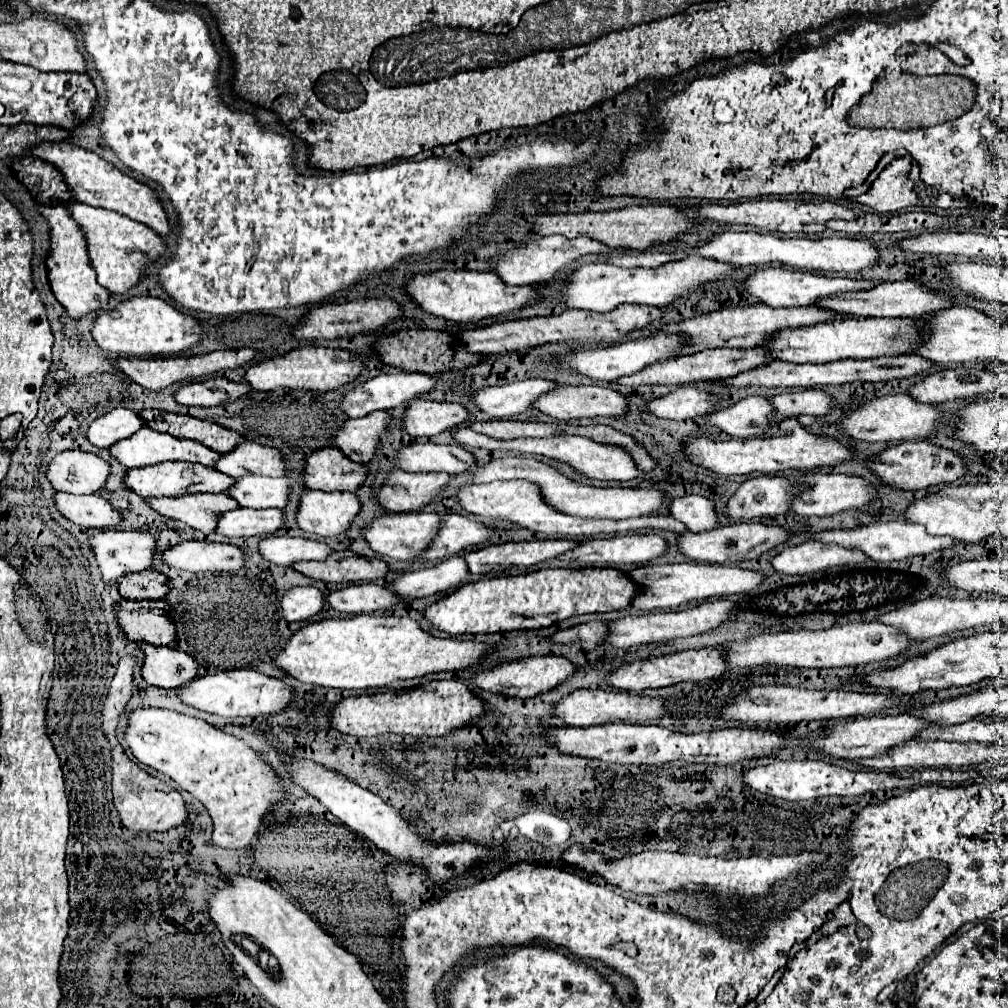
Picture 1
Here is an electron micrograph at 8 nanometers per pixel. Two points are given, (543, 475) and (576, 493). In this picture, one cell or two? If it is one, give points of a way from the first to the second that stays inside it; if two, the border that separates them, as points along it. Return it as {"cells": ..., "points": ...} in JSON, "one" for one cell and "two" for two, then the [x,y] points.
{"cells":"one","points":[[559,489]]}

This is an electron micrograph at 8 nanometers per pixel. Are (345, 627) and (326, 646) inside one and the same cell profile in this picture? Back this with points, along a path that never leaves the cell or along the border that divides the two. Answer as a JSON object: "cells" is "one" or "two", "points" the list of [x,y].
{"cells":"one","points":[[327,631]]}

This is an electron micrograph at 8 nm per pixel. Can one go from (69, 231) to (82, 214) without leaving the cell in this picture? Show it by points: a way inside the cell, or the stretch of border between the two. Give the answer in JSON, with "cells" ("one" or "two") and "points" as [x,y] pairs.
{"cells":"two","points":[[66,206],[71,218],[80,226],[81,232],[85,237],[90,265],[95,270],[97,279]]}

